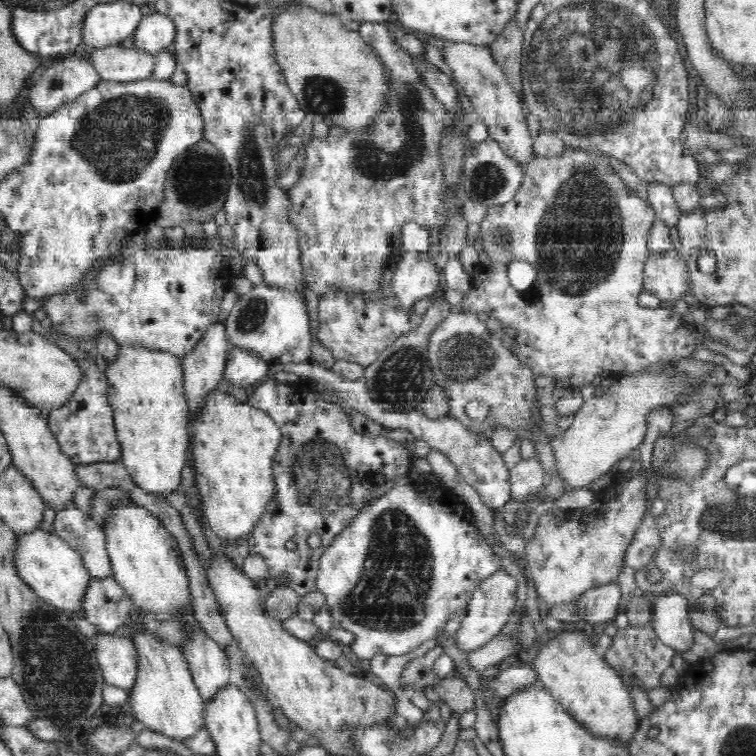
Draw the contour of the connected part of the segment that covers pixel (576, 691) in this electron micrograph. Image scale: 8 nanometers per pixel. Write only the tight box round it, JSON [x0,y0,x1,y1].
[532,630,641,744]

